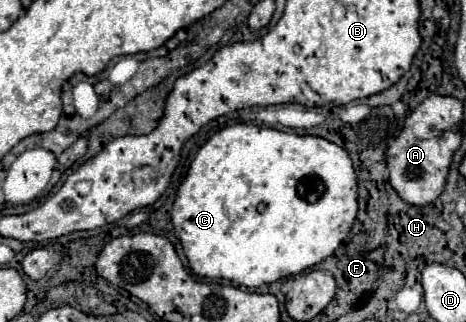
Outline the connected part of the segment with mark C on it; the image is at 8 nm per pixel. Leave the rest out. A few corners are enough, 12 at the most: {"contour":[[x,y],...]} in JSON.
{"contour":[[229,125],[171,209],[193,273],[249,289],[329,257],[345,149]]}

